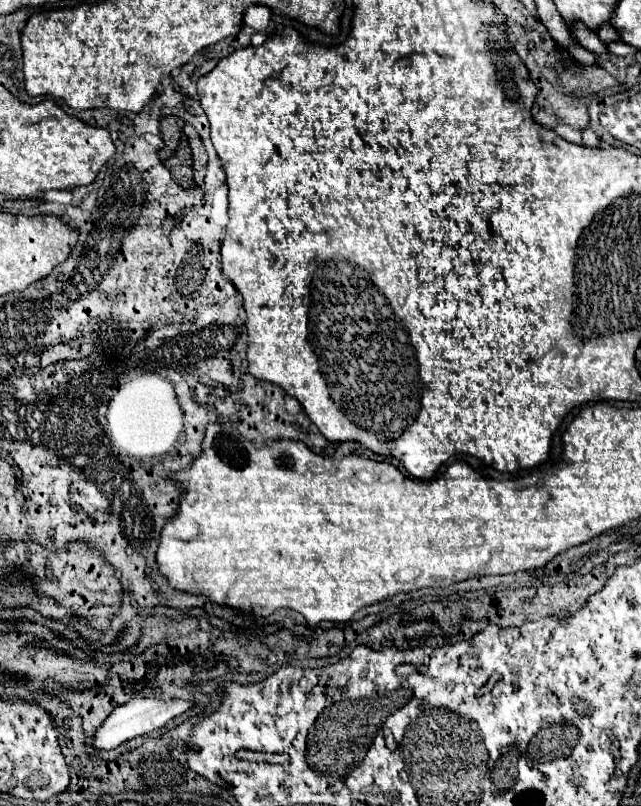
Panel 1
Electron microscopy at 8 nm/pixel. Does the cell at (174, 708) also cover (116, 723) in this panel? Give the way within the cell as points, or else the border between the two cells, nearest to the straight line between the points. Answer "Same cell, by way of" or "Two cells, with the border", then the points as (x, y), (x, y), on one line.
Same cell, by way of (145, 716)

